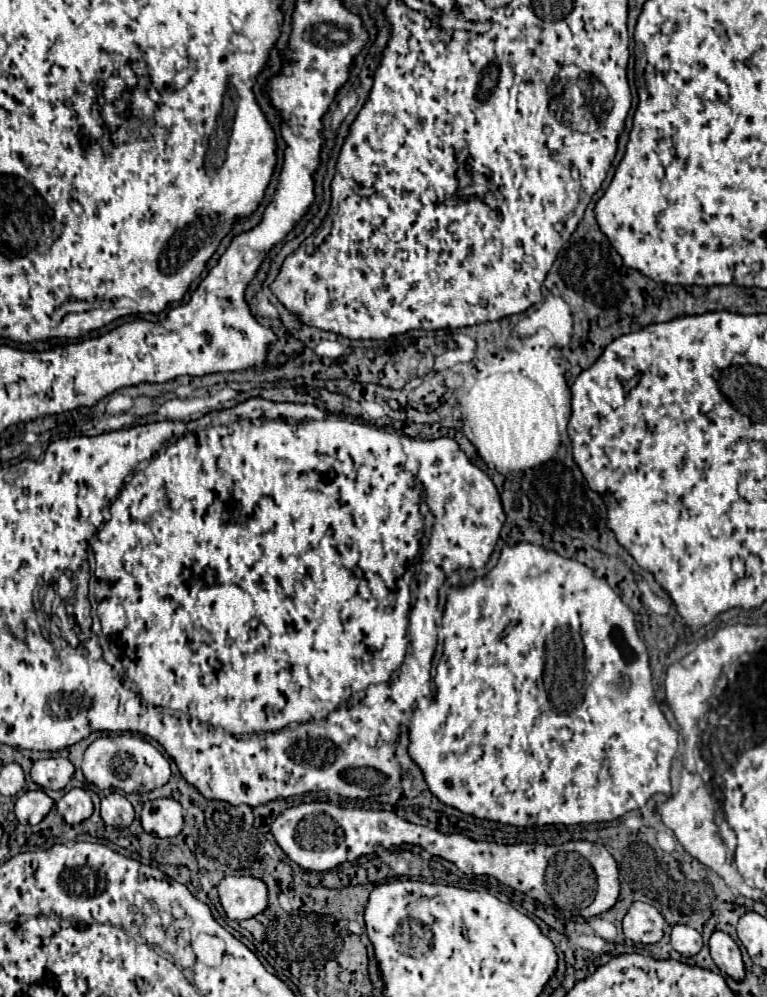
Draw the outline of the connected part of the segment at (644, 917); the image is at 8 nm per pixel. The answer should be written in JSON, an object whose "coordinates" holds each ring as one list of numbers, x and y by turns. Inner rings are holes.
{"coordinates":[[633,902,623,918,625,938,641,944,653,944,663,936,665,920,659,910,645,902]]}

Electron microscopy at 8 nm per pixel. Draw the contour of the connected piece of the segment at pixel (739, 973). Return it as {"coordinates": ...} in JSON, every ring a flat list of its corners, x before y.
{"coordinates":[[721,930,713,932,709,938,709,950,711,950,713,962,719,966,721,972,733,976,735,980,743,978,745,972,743,972,743,960,741,960,739,946,727,932,721,932]]}

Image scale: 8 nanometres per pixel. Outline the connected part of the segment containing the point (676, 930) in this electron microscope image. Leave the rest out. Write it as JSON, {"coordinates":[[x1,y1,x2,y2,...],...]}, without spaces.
{"coordinates":[[675,924,671,930,671,946,683,956,695,956,703,946,703,938,695,928]]}

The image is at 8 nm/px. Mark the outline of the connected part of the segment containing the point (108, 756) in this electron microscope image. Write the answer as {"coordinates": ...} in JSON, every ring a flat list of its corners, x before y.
{"coordinates":[[131,734,99,736,85,750,81,770,85,774,85,780,95,784,99,790,119,788,123,792,139,792,139,794,165,786,171,776,167,758,153,744,149,744,147,740,139,736,131,736]]}

